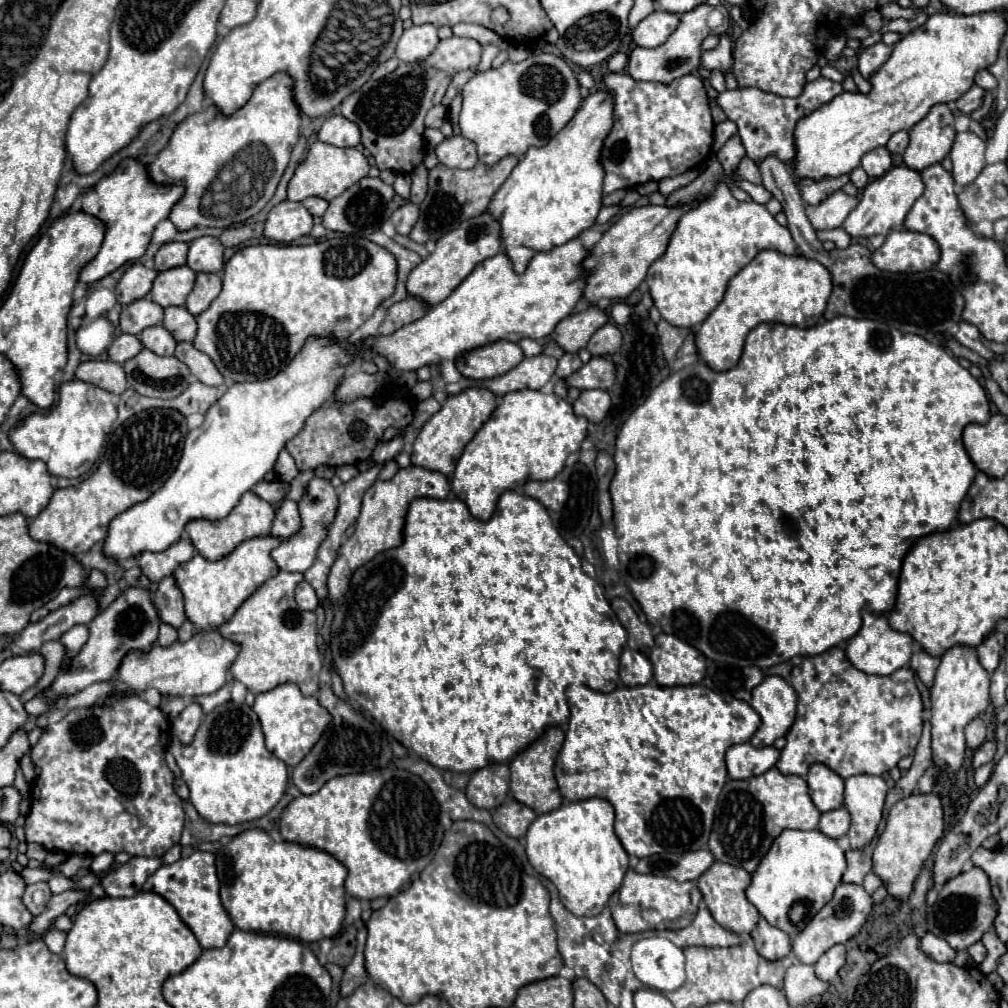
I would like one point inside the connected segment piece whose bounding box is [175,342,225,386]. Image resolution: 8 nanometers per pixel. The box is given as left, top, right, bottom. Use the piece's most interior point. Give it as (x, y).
(200, 364)

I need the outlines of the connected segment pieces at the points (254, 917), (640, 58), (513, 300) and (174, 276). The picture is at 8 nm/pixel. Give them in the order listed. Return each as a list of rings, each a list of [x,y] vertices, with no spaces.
[[[249,828],[233,836],[225,846],[215,852],[215,866],[221,884],[221,902],[237,928],[249,932],[283,934],[303,942],[333,938],[341,930],[341,922],[345,916],[343,882],[347,876],[347,868],[329,852],[295,842],[273,842],[267,832],[259,828]]]
[[[699,4],[697,8],[681,14],[681,22],[677,26],[677,30],[669,36],[669,40],[657,48],[639,48],[635,46],[629,54],[629,66],[627,72],[631,78],[635,80],[643,80],[643,82],[663,82],[669,84],[675,78],[681,78],[685,74],[691,74],[695,70],[699,70],[701,64],[701,42],[715,34],[715,30],[707,28],[707,14],[713,10],[713,6],[709,4]]]
[[[577,236],[563,246],[555,246],[549,252],[537,252],[529,260],[525,272],[517,274],[513,270],[511,258],[505,252],[499,252],[483,260],[451,292],[451,296],[433,306],[427,316],[415,320],[409,326],[403,326],[391,336],[376,336],[387,314],[387,309],[380,305],[347,342],[355,344],[375,336],[367,340],[371,352],[381,352],[395,366],[395,370],[401,372],[417,370],[421,366],[435,366],[441,360],[455,360],[463,352],[495,340],[541,340],[549,336],[583,298],[585,282],[589,276],[587,268],[583,266],[583,260],[587,256],[589,250],[583,246],[581,236]]]
[[[177,266],[165,272],[159,272],[153,288],[151,288],[151,300],[159,306],[183,306],[189,292],[195,284],[195,272],[187,266]]]

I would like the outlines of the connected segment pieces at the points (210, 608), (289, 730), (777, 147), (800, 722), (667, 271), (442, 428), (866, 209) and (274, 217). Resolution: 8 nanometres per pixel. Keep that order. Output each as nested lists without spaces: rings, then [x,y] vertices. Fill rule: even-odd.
[[[257,536],[241,542],[231,554],[223,556],[221,560],[211,562],[201,554],[195,554],[189,562],[181,564],[173,572],[173,576],[179,590],[183,592],[187,618],[201,628],[217,628],[227,622],[251,592],[255,592],[265,580],[273,578],[279,572],[279,566],[271,558],[271,550],[279,544],[281,540],[275,536]]]
[[[291,682],[279,684],[273,690],[263,692],[255,698],[253,710],[259,716],[259,722],[261,722],[261,728],[265,734],[265,744],[287,766],[297,766],[309,754],[309,750],[315,746],[315,742],[323,736],[327,724],[331,722],[329,712],[325,708],[321,708],[319,712],[313,712],[317,708],[321,708],[317,698],[303,696],[301,690]],[[305,698],[307,698],[307,704],[305,704]]]
[[[821,76],[813,82],[807,82],[801,96],[797,96],[797,98],[783,98],[783,96],[771,94],[771,92],[763,92],[759,88],[737,88],[737,90],[721,92],[717,102],[723,108],[723,112],[727,114],[727,118],[737,124],[741,142],[751,160],[759,162],[767,154],[777,154],[779,160],[783,160],[787,166],[791,166],[791,160],[795,156],[791,128],[795,128],[795,120],[799,120],[799,116],[805,116],[807,112],[813,112],[815,108],[827,104],[827,100],[835,98],[839,92],[843,92],[839,82],[833,82],[833,80]]]
[[[831,648],[817,656],[807,656],[801,666],[791,670],[791,686],[797,692],[797,716],[787,732],[787,744],[781,750],[777,760],[777,770],[783,774],[807,776],[807,770],[813,762],[827,764],[841,778],[857,774],[881,776],[897,766],[897,762],[913,754],[923,726],[923,700],[915,684],[915,672],[905,666],[895,670],[891,676],[865,674],[857,670],[843,648]]]
[[[719,182],[709,200],[681,216],[665,256],[655,260],[649,268],[645,280],[655,308],[675,326],[691,328],[703,322],[723,300],[727,282],[761,250],[795,254],[797,244],[789,228],[781,226],[763,204],[739,202],[731,196],[725,182]]]
[[[471,386],[461,390],[455,396],[449,396],[445,400],[445,404],[441,406],[441,410],[437,414],[433,414],[425,426],[421,428],[415,444],[413,444],[413,452],[411,452],[411,462],[415,466],[423,466],[423,468],[431,468],[437,472],[443,472],[445,476],[451,476],[455,470],[455,464],[465,448],[465,444],[475,436],[475,432],[483,426],[483,422],[495,412],[497,408],[497,396],[487,390],[487,388],[479,388],[479,386]]]
[[[895,166],[891,168],[887,174],[871,180],[863,194],[861,194],[861,202],[857,204],[855,210],[851,210],[851,214],[847,216],[847,220],[843,222],[843,228],[847,230],[847,234],[857,236],[857,238],[869,238],[873,234],[887,234],[889,230],[897,230],[903,226],[907,212],[911,210],[913,202],[923,194],[923,180],[921,180],[921,172],[909,168],[909,166]]]
[[[285,200],[277,204],[265,220],[265,236],[277,242],[291,242],[309,234],[313,228],[313,216],[301,202]]]

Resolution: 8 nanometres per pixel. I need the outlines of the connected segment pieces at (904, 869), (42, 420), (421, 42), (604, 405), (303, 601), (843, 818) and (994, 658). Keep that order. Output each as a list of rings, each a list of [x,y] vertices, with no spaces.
[[[915,792],[893,804],[887,816],[887,826],[879,836],[873,852],[873,872],[883,880],[891,896],[905,900],[911,894],[913,882],[923,862],[929,858],[935,842],[941,836],[943,836],[943,806],[937,794]]]
[[[69,380],[59,388],[59,402],[45,414],[29,414],[17,426],[11,428],[9,440],[15,450],[25,458],[39,458],[47,464],[53,476],[77,478],[81,476],[81,466],[85,462],[95,462],[99,450],[105,442],[111,424],[117,420],[115,396],[95,384]]]
[[[435,24],[411,26],[399,38],[395,54],[401,62],[425,60],[435,50],[437,42],[439,42],[439,36],[437,36],[437,26]]]
[[[583,390],[573,402],[575,414],[589,418],[591,422],[601,422],[611,406],[611,398],[605,390]]]
[[[305,580],[301,584],[297,584],[297,588],[295,588],[295,600],[297,600],[299,608],[303,608],[303,610],[315,610],[319,606],[315,590]]]
[[[839,806],[835,810],[823,812],[821,820],[819,820],[819,830],[831,838],[841,838],[843,834],[847,834],[851,822],[851,814],[847,812],[845,806]]]
[[[989,632],[985,636],[985,640],[977,646],[977,654],[979,654],[979,662],[985,670],[993,672],[997,666],[999,666],[999,660],[1001,660],[1001,646],[995,638],[995,632]]]

